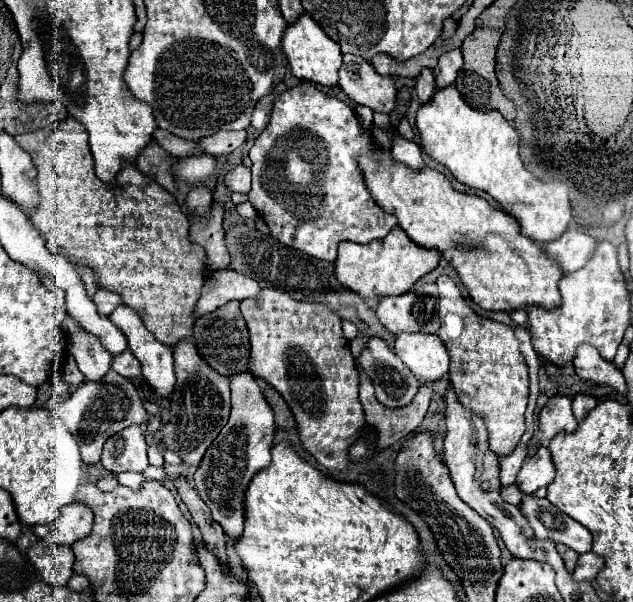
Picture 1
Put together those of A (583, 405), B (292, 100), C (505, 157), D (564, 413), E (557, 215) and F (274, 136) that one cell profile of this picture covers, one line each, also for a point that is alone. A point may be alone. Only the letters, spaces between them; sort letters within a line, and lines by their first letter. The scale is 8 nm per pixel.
A
B F
C E
D

